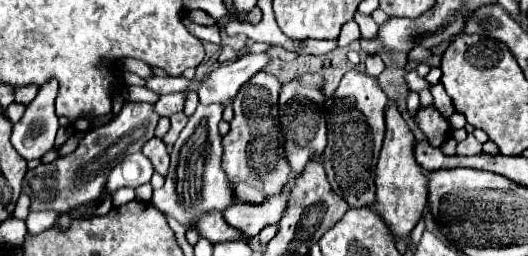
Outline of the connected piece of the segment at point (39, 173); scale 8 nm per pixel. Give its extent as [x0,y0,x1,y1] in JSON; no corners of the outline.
[22,101,160,213]

